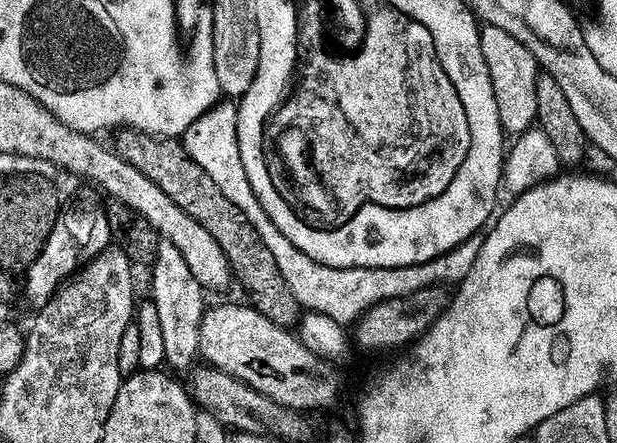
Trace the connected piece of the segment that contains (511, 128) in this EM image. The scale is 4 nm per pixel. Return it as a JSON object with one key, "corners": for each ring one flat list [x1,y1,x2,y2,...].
{"corners":[[485,25,482,28,481,44,487,47,487,58,495,85,496,99,499,101,500,119,506,132,514,137,527,133,527,129,538,120,541,68,539,63,519,39,507,30,497,26]]}

